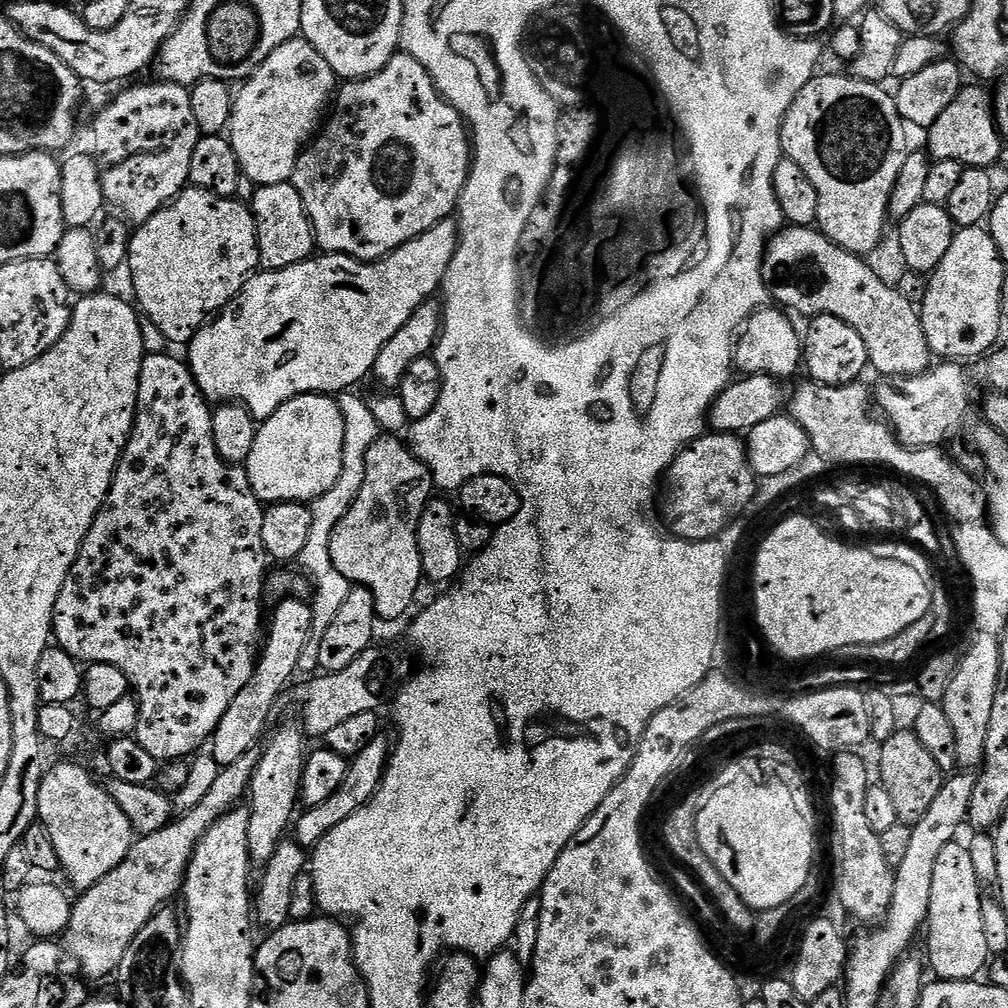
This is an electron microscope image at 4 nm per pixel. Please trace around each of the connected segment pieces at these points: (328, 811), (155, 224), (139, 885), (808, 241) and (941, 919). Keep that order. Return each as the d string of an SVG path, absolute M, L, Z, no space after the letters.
M376 736L370 746L362 749L362 754L351 757L346 778L342 778L342 786L338 786L338 790L334 790L334 794L330 794L326 802L318 802L318 806L313 808L304 808L295 817L294 836L305 850L315 848L322 842L322 838L326 838L326 834L330 834L330 830L334 830L334 826L338 826L338 822L346 822L350 814L362 810L362 806L366 806L366 802L374 798L378 786L384 781L384 771L388 769L390 753L394 747L393 741L389 737L387 740L386 736Z
M188 186L176 199L168 201L141 224L144 225L132 232L126 265L127 271L132 271L135 303L146 320L148 315L149 322L170 343L187 345L189 340L194 339L198 329L209 323L239 292L244 291L260 268L256 219L252 217L251 207L245 201Z
M253 750L242 754L238 762L230 762L221 767L217 781L210 786L206 798L194 806L194 810L183 813L175 822L165 826L149 836L141 836L133 843L132 848L102 878L102 882L94 882L94 886L83 889L72 906L68 929L62 937L63 947L67 955L76 959L89 981L104 980L113 975L120 967L126 950L130 950L130 942L138 938L138 930L154 918L154 914L169 903L172 895L181 891L184 875L188 872L188 863L192 861L198 842L222 818L241 803L240 800L249 795L252 786L252 775L260 761L260 752Z
M785 226L768 241L768 246L764 249L764 280L768 283L771 299L777 305L785 309L793 308L794 311L801 312L804 318L837 316L842 318L842 322L846 322L846 326L854 326L862 342L866 342L871 367L877 368L880 374L919 376L920 373L928 371L934 357L922 330L917 305L909 302L895 283L887 284L868 262L865 257L856 256L838 246L815 227Z
M952 841L934 862L930 910L926 921L929 967L941 980L974 980L989 965L991 954L984 935L982 902L984 893L974 862L965 843Z

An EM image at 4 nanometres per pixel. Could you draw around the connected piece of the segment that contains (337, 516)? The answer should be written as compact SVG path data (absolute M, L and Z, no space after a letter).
M356 390L339 393L338 403L342 410L342 418L344 419L342 474L338 474L338 482L334 482L334 486L330 486L330 490L326 490L326 494L322 494L317 500L311 501L312 521L310 522L310 538L306 542L306 547L302 549L302 554L298 561L303 575L308 577L311 587L314 589L314 595L310 600L312 606L310 638L306 642L305 649L302 650L302 658L300 659L299 666L301 673L308 672L304 674L315 673L320 668L318 653L320 653L320 647L322 647L322 637L326 635L326 630L330 630L330 622L334 622L334 617L338 615L338 610L342 607L342 602L346 602L346 594L350 594L350 590L353 587L353 584L345 576L338 574L338 566L334 566L334 562L330 558L330 538L334 534L338 522L342 522L342 518L346 518L346 510L350 510L350 506L354 506L354 498L358 498L358 490L362 490L362 482L366 482L366 454L370 450L370 446L374 446L376 439L382 435L380 426L372 413L371 403L367 399L364 401L358 393L359 391Z

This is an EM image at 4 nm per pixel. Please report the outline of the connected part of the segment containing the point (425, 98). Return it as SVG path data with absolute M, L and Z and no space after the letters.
M397 54L392 57L392 61L382 71L375 72L373 76L366 76L362 80L350 80L339 85L334 96L334 107L331 109L322 131L301 152L298 162L294 166L294 174L290 183L296 187L298 194L302 194L306 214L310 218L313 230L316 231L316 247L321 253L342 254L353 256L356 260L375 262L383 256L389 256L391 252L398 250L406 242L426 234L426 230L430 230L438 222L449 219L457 211L460 195L466 186L471 170L472 142L470 128L464 117L441 96L440 91L434 86L430 74L422 66L422 62L418 62L413 56L407 54Z

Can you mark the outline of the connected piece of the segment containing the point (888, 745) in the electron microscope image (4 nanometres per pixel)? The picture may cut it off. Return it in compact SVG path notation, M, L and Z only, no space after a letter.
M897 730L888 741L879 745L878 750L880 750L878 780L890 793L900 823L909 826L917 824L922 818L922 814L926 814L926 810L930 810L930 806L934 803L934 797L938 795L940 787L944 785L946 773L938 766L938 762L934 762L930 750L916 737L915 731Z

